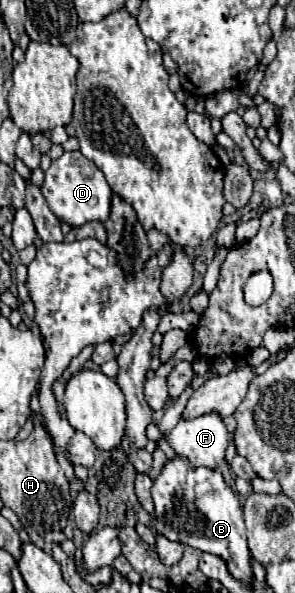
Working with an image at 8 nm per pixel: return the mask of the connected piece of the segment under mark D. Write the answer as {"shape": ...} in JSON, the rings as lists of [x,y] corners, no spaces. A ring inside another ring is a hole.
{"shape":[[[79,150],[65,152],[61,158],[53,160],[49,170],[45,172],[45,182],[41,184],[41,192],[55,216],[61,222],[67,222],[73,228],[79,228],[91,220],[105,222],[111,212],[111,198],[113,192],[99,168],[91,164]]]}

